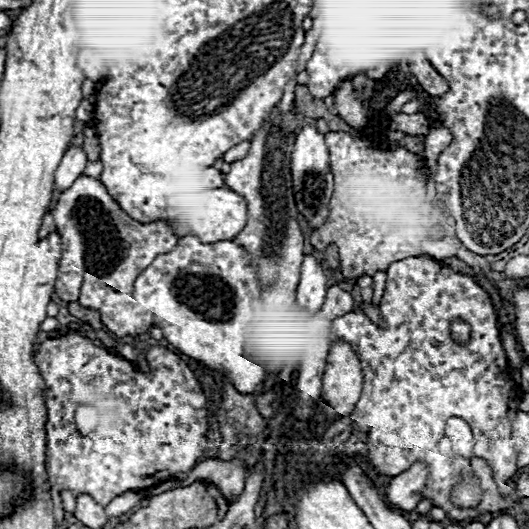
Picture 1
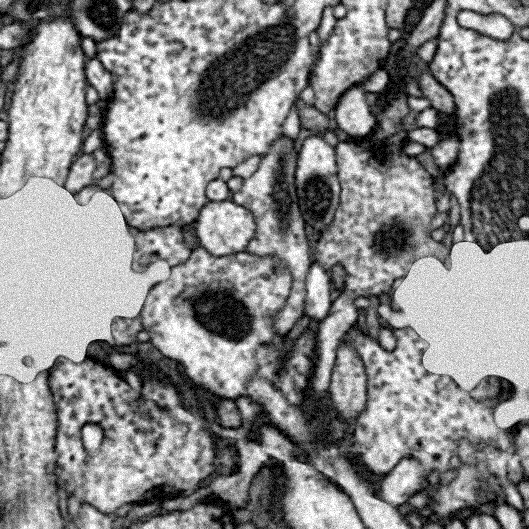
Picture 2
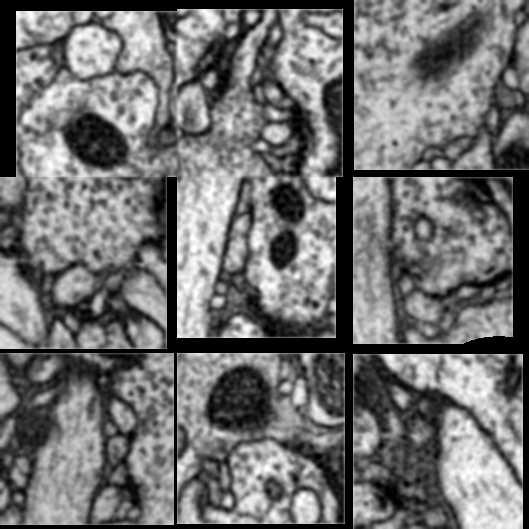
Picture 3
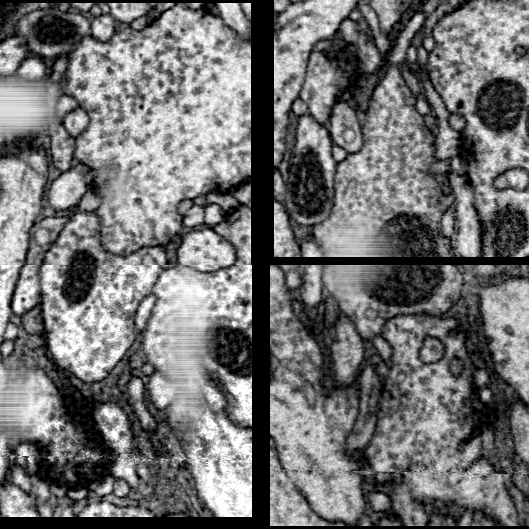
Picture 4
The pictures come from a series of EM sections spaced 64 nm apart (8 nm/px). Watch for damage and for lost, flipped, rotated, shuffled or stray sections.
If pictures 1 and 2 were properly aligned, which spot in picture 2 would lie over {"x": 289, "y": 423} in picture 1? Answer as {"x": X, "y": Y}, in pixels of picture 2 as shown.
{"x": 273, "y": 426}

